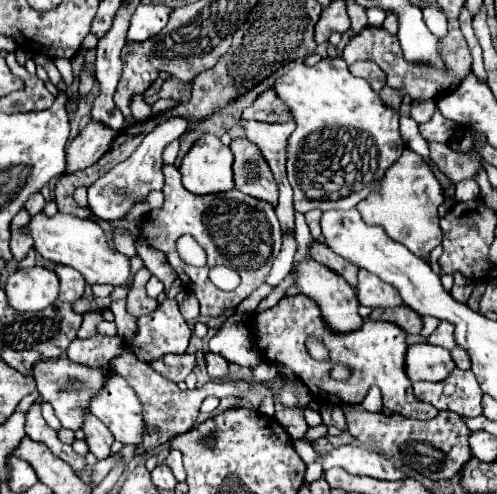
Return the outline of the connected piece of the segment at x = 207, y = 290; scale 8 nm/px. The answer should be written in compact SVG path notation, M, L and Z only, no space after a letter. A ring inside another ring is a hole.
M163 166L165 174L165 204L159 210L153 210L143 222L143 234L139 236L141 244L161 250L171 268L181 278L183 286L195 294L201 304L203 316L223 316L227 310L235 308L243 298L247 298L255 288L259 288L273 264L273 256L281 250L281 232L273 206L261 200L253 200L239 190L221 192L215 196L193 196L181 184L181 174L175 166ZM183 234L191 234L197 244L201 244L207 252L207 264L203 268L195 268L185 264L177 254L177 238ZM213 266L229 266L241 276L241 284L233 292L221 292L211 280L209 270Z

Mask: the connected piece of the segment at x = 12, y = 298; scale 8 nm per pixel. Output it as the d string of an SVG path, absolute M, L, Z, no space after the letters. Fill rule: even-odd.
M41 266L15 270L5 282L5 294L17 312L37 312L57 300L59 280L53 270Z

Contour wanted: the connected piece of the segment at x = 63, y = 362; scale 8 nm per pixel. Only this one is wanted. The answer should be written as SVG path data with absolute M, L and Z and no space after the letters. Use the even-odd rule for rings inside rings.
M67 356L57 360L41 360L33 368L33 376L37 380L37 390L41 394L41 400L49 402L61 426L73 432L81 430L83 418L89 412L89 400L93 400L93 392L97 392L97 388L101 388L101 380L105 380L101 372L105 372L105 368L89 368L69 360Z

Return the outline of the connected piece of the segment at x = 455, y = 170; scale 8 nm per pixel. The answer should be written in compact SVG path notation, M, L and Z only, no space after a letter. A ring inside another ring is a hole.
M429 142L429 150L431 150L431 160L435 162L435 166L451 182L473 178L477 174L479 166L481 166L481 156L479 156L479 152L475 148L469 154L461 154L461 152L451 150L447 144Z

